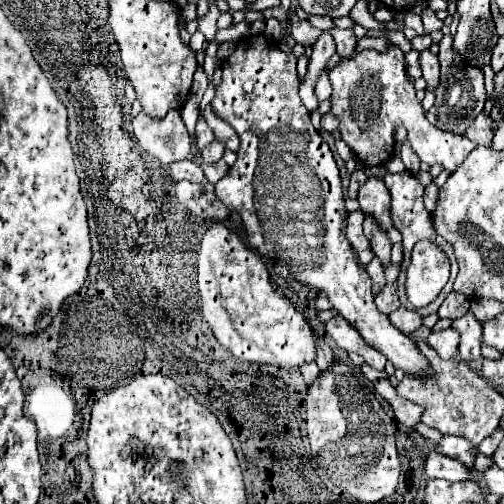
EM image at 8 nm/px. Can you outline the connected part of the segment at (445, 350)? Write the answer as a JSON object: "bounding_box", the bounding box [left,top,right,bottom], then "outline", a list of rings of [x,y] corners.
{"bounding_box":[427,327,459,357],"outline":[[[453,327],[443,331],[433,331],[427,343],[439,353],[439,357],[453,357],[459,349],[459,333]]]}

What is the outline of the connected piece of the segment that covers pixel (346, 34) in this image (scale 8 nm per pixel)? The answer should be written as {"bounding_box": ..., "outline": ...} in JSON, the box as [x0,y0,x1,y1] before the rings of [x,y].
{"bounding_box":[331,29,357,59],"outline":[[[331,29],[331,35],[335,37],[335,43],[337,43],[337,53],[343,57],[343,59],[349,59],[353,53],[355,53],[355,45],[357,45],[357,37],[351,29]]]}

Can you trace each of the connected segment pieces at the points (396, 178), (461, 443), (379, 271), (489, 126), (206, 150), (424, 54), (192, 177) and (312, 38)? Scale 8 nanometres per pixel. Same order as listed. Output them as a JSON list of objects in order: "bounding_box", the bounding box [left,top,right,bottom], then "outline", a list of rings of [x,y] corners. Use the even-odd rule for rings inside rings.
[{"bounding_box":[383,171,457,317],"outline":[[[403,171],[403,173],[385,173],[383,175],[383,181],[385,181],[385,185],[387,185],[387,189],[389,189],[389,193],[391,193],[391,217],[393,217],[393,223],[395,223],[395,227],[401,231],[401,235],[403,235],[403,249],[405,249],[405,259],[403,259],[403,263],[401,263],[401,275],[399,275],[399,301],[407,307],[407,309],[413,309],[415,313],[419,313],[421,317],[427,317],[427,315],[431,315],[431,313],[437,313],[439,311],[439,307],[441,307],[441,303],[445,301],[445,297],[453,291],[453,283],[455,278],[457,277],[457,261],[455,261],[455,255],[453,255],[453,247],[443,239],[443,237],[439,237],[437,235],[437,231],[435,231],[435,227],[433,227],[433,223],[431,223],[431,215],[425,211],[425,205],[423,205],[423,185],[409,173],[409,171]],[[421,239],[431,239],[431,241],[435,241],[439,247],[443,247],[443,251],[447,253],[447,257],[449,257],[450,266],[451,266],[451,274],[449,281],[445,285],[445,289],[443,289],[443,293],[431,303],[431,305],[427,305],[425,309],[415,309],[407,299],[405,299],[405,267],[409,265],[409,261],[411,261],[411,249],[413,249],[413,245],[417,243],[417,241],[421,241]]]},{"bounding_box":[435,435,477,467],"outline":[[[445,435],[443,437],[443,441],[435,447],[435,451],[437,453],[443,453],[443,455],[447,455],[447,457],[453,457],[453,459],[457,459],[457,461],[461,461],[461,451],[473,451],[473,463],[469,463],[471,467],[475,465],[475,457],[477,457],[477,445],[473,445],[469,439],[465,439],[465,437],[457,437],[457,435]]]},{"bounding_box":[365,257,385,295],"outline":[[[373,257],[373,261],[371,261],[371,263],[369,263],[365,269],[367,269],[367,273],[369,273],[371,281],[373,281],[373,295],[377,295],[377,293],[381,291],[381,287],[385,285],[383,265],[381,265],[381,261],[379,261],[377,257]]]},{"bounding_box":[465,113,494,147],"outline":[[[479,113],[479,117],[475,117],[475,121],[465,131],[465,137],[467,139],[488,147],[491,147],[491,141],[493,141],[494,135],[493,119],[487,113]]]},{"bounding_box":[201,139,225,163],"outline":[[[213,139],[213,143],[209,143],[207,147],[203,147],[203,151],[201,151],[205,163],[219,161],[223,157],[223,153],[225,153],[225,145],[221,141],[217,141],[217,139]]]},{"bounding_box":[419,51,439,89],"outline":[[[421,51],[419,53],[419,63],[423,69],[423,79],[427,81],[429,89],[437,89],[439,85],[439,59],[431,51]]]},{"bounding_box":[171,159,206,183],"outline":[[[185,159],[185,161],[179,161],[179,163],[171,165],[171,175],[173,175],[175,181],[183,181],[183,179],[189,179],[193,183],[206,181],[203,169],[193,159]]]},{"bounding_box":[291,17,321,47],"outline":[[[293,17],[293,31],[291,31],[291,37],[301,43],[303,47],[313,47],[315,41],[319,39],[321,31],[315,29],[309,21],[299,21],[297,17]]]}]

